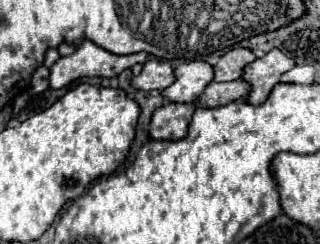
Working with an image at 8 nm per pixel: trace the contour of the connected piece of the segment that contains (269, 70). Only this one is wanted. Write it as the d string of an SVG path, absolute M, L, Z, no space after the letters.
M272 48L268 54L254 60L252 64L248 64L244 68L244 80L252 84L248 102L250 104L266 102L272 88L280 82L280 76L294 66L296 62L292 62L292 58L288 58L284 52L276 48Z

